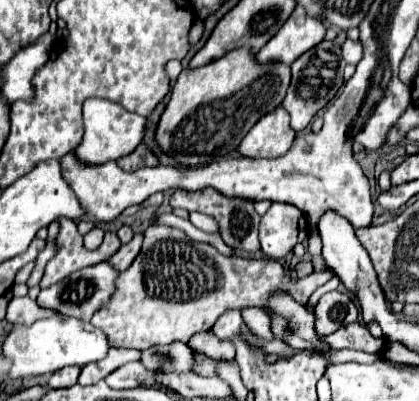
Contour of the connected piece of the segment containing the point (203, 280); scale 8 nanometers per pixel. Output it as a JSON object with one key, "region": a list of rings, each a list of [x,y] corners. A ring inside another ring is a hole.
{"region":[[[153,224],[145,230],[141,252],[119,276],[111,302],[93,314],[91,324],[101,328],[111,340],[111,346],[117,348],[145,350],[153,344],[169,344],[175,340],[189,342],[195,332],[211,330],[227,308],[265,308],[267,296],[275,290],[287,290],[303,304],[331,276],[333,272],[325,268],[293,282],[285,276],[279,260],[227,258],[211,244],[195,242],[177,228]]]}

